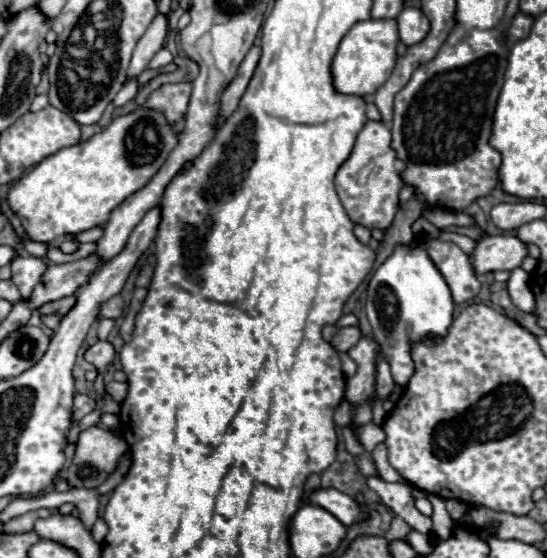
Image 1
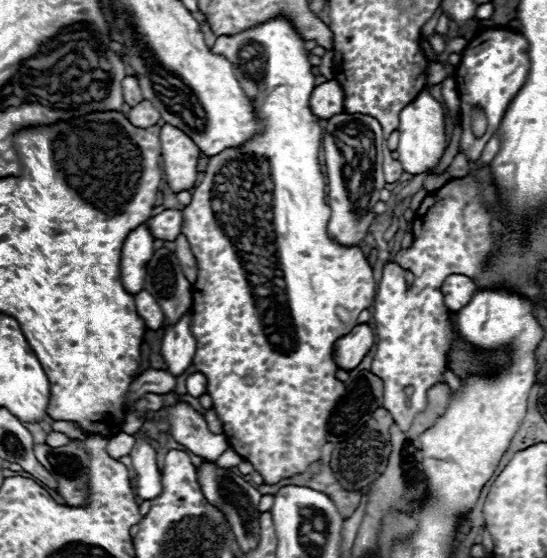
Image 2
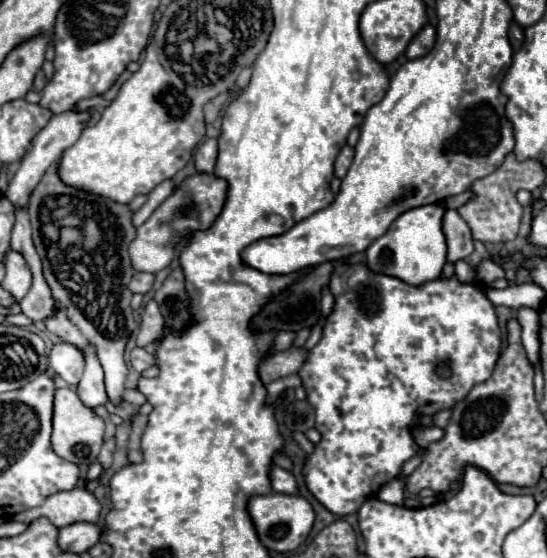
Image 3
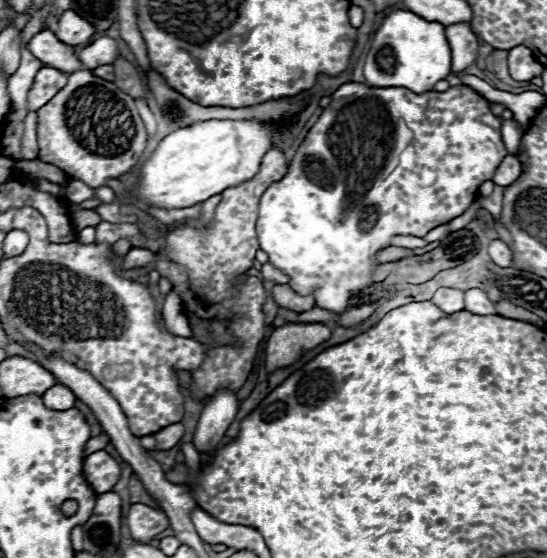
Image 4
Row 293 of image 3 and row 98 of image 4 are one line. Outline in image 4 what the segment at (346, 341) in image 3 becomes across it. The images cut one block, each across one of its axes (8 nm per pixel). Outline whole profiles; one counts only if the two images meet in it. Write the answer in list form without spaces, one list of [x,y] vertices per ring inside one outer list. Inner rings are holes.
[[[348,82],[344,86],[340,86],[334,94],[332,94],[332,102],[328,104],[328,108],[324,108],[322,116],[318,118],[318,122],[310,128],[310,132],[306,134],[306,138],[302,140],[302,144],[298,146],[288,172],[282,180],[274,182],[268,186],[268,190],[262,194],[260,198],[260,206],[258,206],[258,222],[256,222],[256,230],[258,230],[258,238],[260,238],[260,248],[268,254],[268,262],[272,266],[276,266],[278,270],[282,270],[286,276],[290,276],[290,286],[298,292],[298,294],[310,294],[314,296],[316,306],[322,306],[324,310],[330,310],[334,314],[342,314],[342,310],[346,310],[346,306],[350,306],[350,298],[354,294],[360,294],[366,286],[374,284],[374,272],[380,266],[376,262],[376,254],[380,254],[384,250],[384,246],[390,244],[390,240],[394,236],[426,236],[432,228],[458,218],[460,214],[464,214],[470,204],[476,200],[476,192],[478,186],[486,180],[492,180],[494,170],[500,166],[502,158],[508,156],[502,136],[500,136],[500,126],[502,120],[496,118],[490,112],[490,102],[480,96],[476,90],[472,90],[470,86],[462,86],[462,88],[450,88],[446,92],[424,92],[424,94],[414,94],[406,88],[370,88],[366,84],[356,84],[356,82]],[[398,120],[404,120],[408,124],[408,128],[414,132],[414,140],[410,142],[410,146],[406,150],[402,150],[398,154],[398,164],[390,174],[382,174],[382,164],[384,164],[384,156],[378,156],[378,146],[376,146],[376,134],[388,134],[388,126],[394,126]]]

